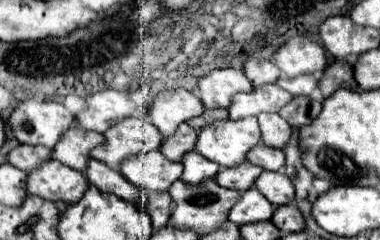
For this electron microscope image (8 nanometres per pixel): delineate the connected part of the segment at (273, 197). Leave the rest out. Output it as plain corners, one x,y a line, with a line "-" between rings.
264,172
256,180
256,190
260,190
274,206
284,206
294,202
294,184
288,176
280,172

